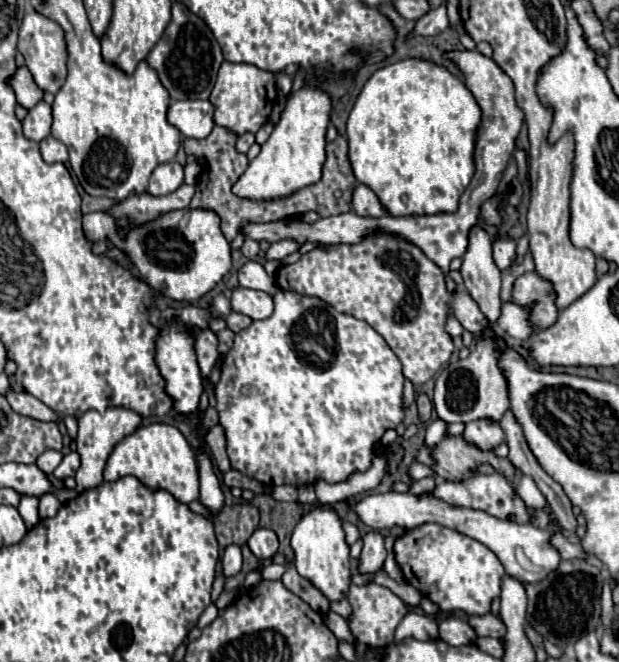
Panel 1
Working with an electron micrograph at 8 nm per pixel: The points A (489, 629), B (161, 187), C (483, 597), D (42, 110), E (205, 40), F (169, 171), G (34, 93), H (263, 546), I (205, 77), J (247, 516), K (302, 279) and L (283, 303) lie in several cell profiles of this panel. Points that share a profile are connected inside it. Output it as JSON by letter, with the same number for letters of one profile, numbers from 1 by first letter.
{"A":1,"B":2,"C":3,"D":4,"E":5,"F":2,"G":6,"H":7,"I":5,"J":8,"K":9,"L":10}

